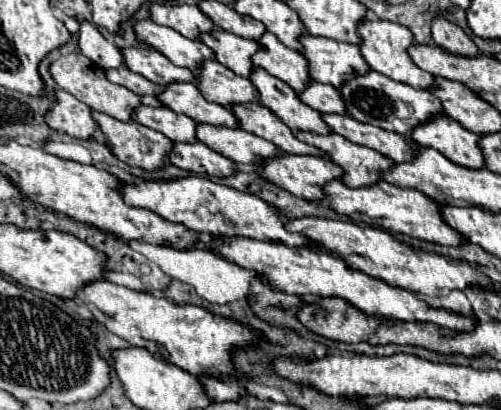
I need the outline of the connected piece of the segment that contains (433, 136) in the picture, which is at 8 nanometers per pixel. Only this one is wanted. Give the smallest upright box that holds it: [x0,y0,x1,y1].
[411,117,485,169]

